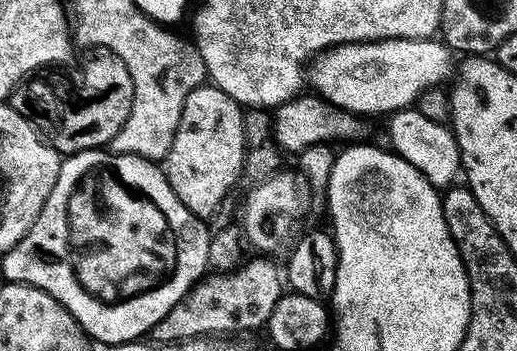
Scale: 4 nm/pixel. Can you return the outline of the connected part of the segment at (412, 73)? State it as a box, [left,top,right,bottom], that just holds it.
[310,38,454,116]

